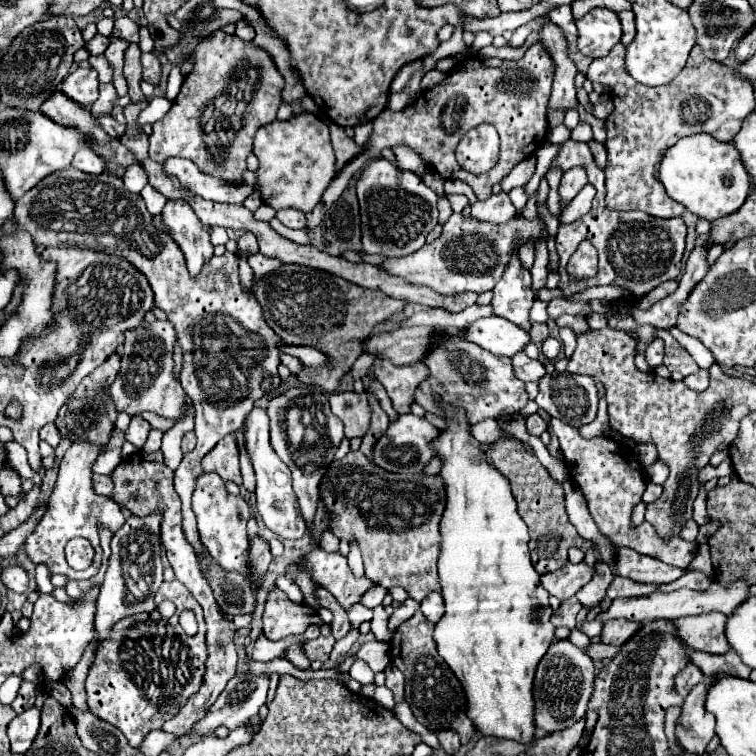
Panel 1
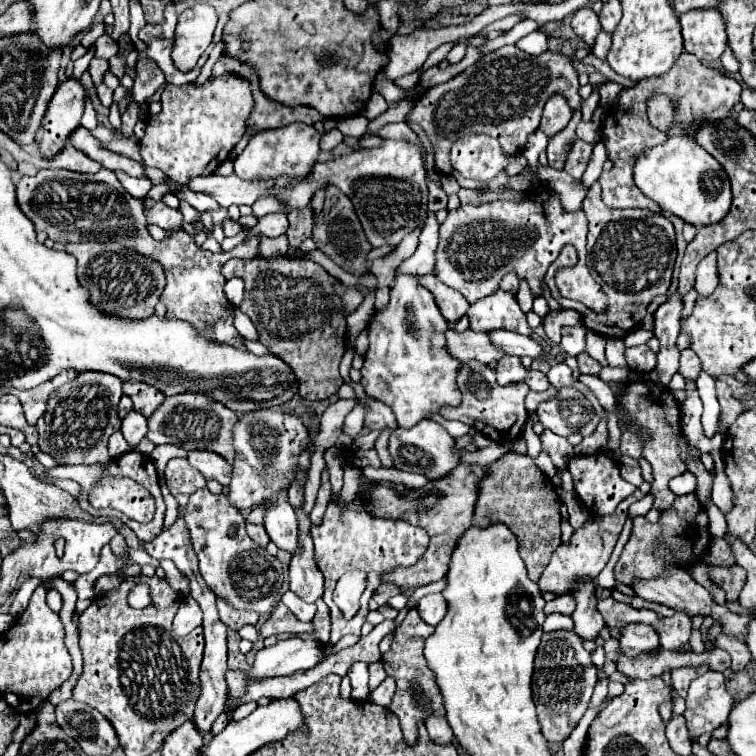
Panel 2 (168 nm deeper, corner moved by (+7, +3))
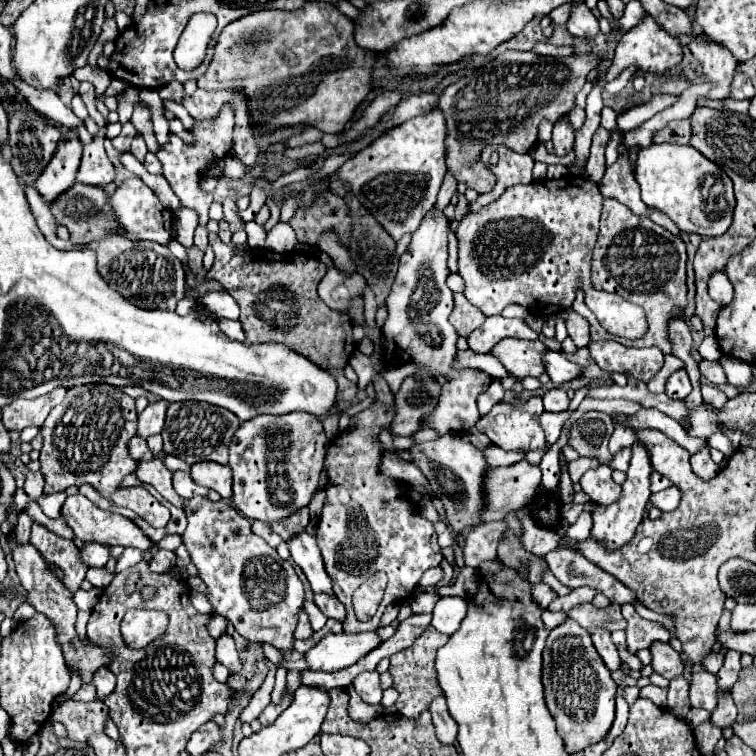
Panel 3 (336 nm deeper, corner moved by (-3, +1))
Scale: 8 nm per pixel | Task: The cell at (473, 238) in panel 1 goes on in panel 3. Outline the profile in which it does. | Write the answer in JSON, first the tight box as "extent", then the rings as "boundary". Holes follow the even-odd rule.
{"extent":[456,176,646,338],"boundary":[[[566,176],[566,180],[544,180],[544,182],[552,182],[552,188],[548,184],[542,184],[542,182],[532,182],[532,184],[518,184],[518,186],[512,186],[508,188],[496,202],[488,204],[488,206],[482,206],[478,212],[470,212],[466,214],[462,220],[460,220],[460,226],[456,230],[456,236],[458,236],[458,274],[464,278],[464,284],[466,284],[466,290],[464,290],[464,296],[478,308],[482,310],[486,316],[492,316],[492,314],[500,314],[508,304],[522,304],[526,306],[530,312],[534,312],[536,316],[550,316],[554,312],[562,312],[564,308],[568,308],[572,302],[574,302],[574,292],[578,288],[578,284],[584,288],[584,302],[586,306],[596,314],[598,322],[610,332],[610,334],[616,334],[616,336],[624,336],[624,338],[640,338],[644,332],[646,332],[646,318],[644,318],[644,312],[630,304],[628,300],[624,300],[622,296],[614,294],[614,292],[600,292],[600,290],[594,290],[592,286],[592,280],[590,280],[590,262],[592,262],[592,248],[596,244],[596,238],[598,238],[598,226],[600,226],[600,210],[602,210],[602,200],[604,196],[600,194],[598,186],[590,180],[578,180],[582,176]]]}

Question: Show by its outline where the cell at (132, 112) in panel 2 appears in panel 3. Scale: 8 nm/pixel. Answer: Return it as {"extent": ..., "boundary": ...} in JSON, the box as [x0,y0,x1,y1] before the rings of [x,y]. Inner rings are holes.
{"extent":[130,132,148,162],"boundary":[[[138,132],[136,136],[134,136],[134,140],[132,140],[132,148],[130,148],[130,152],[142,162],[144,160],[144,156],[146,156],[146,152],[148,152],[148,148],[146,148],[146,142],[144,142],[144,138],[142,138],[142,134]]]}

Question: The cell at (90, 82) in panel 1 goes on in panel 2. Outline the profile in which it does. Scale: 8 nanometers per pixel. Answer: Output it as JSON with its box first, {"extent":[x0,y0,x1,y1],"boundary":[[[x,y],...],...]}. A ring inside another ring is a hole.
{"extent":[38,78,84,160],"boundary":[[[68,78],[64,84],[58,86],[54,98],[50,100],[48,112],[42,120],[42,136],[38,138],[40,156],[50,160],[62,152],[70,132],[80,126],[80,118],[84,112],[84,88],[80,80]]]}

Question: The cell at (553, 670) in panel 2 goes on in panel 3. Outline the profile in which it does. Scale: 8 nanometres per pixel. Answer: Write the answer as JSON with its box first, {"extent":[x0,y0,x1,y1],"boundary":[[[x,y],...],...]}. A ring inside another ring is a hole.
{"extent":[542,620,618,754],"boundary":[[[566,620],[550,632],[544,648],[542,684],[546,706],[556,720],[558,736],[564,740],[568,754],[580,752],[606,736],[614,722],[614,696],[618,686],[610,678],[610,670],[600,662],[588,630],[580,624]]]}

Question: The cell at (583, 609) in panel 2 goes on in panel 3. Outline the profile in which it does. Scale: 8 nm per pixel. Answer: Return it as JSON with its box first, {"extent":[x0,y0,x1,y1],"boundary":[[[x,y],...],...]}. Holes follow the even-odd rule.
{"extent":[590,628,620,670],"boundary":[[[592,628],[590,636],[592,636],[592,642],[594,642],[600,658],[604,660],[604,664],[610,670],[618,670],[620,668],[620,656],[618,656],[618,650],[616,650],[616,644],[610,638],[610,632],[602,630],[602,628]]]}

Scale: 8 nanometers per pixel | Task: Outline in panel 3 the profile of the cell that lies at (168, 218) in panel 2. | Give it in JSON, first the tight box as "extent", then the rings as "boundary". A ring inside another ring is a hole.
{"extent":[112,178,172,244],"boundary":[[[130,178],[124,180],[122,186],[116,188],[112,194],[112,206],[118,216],[118,222],[122,222],[124,230],[130,234],[134,240],[154,240],[160,244],[166,244],[166,238],[170,238],[170,228],[172,228],[172,214],[166,210],[160,200],[150,194],[150,188],[140,180],[140,178]]]}

